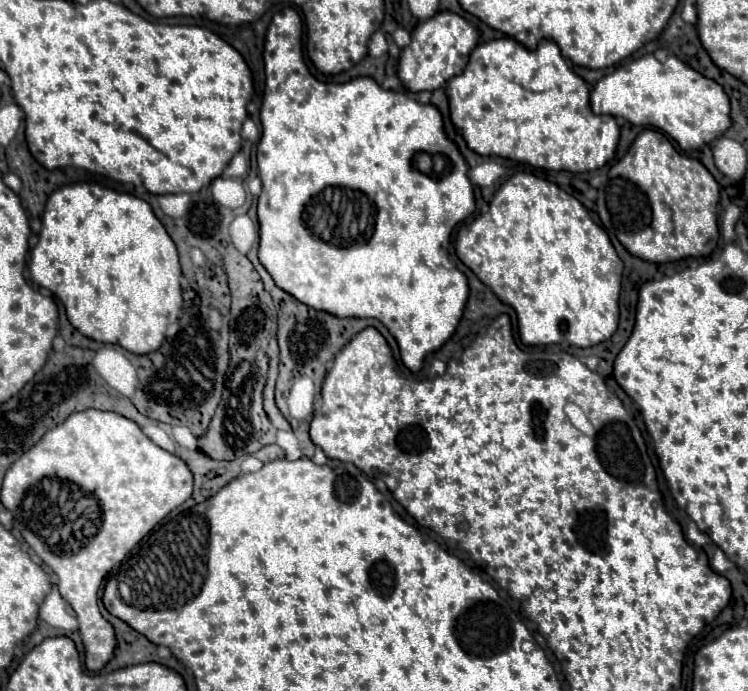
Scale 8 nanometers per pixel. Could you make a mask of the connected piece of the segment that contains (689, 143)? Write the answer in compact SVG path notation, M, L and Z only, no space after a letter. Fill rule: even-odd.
M645 55L611 75L603 77L591 91L591 109L595 115L623 117L633 125L653 127L667 133L683 151L701 149L731 125L729 99L721 85L699 75L675 55L657 61Z

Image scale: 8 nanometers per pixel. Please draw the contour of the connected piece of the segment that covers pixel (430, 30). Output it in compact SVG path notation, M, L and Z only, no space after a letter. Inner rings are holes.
M439 11L437 15L433 15L413 31L411 43L401 51L399 65L397 65L399 81L411 93L435 91L443 87L451 77L463 71L463 67L467 65L469 53L477 43L477 37L479 33L463 17L451 11Z

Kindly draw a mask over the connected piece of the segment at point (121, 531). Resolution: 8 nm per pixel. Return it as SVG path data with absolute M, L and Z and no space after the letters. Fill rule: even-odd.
M97 409L75 413L55 425L7 471L1 487L1 503L13 513L13 533L23 537L35 555L57 575L59 593L77 615L85 645L85 667L89 671L99 671L113 657L115 649L113 627L97 607L97 593L103 579L165 515L185 503L191 493L193 475L179 457L153 445L137 423Z

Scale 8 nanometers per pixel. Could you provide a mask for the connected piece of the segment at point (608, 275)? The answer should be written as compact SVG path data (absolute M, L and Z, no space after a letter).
M531 173L511 175L495 193L489 211L459 229L455 253L501 303L515 309L523 345L567 343L585 349L607 341L617 329L623 263L587 209L555 183Z

